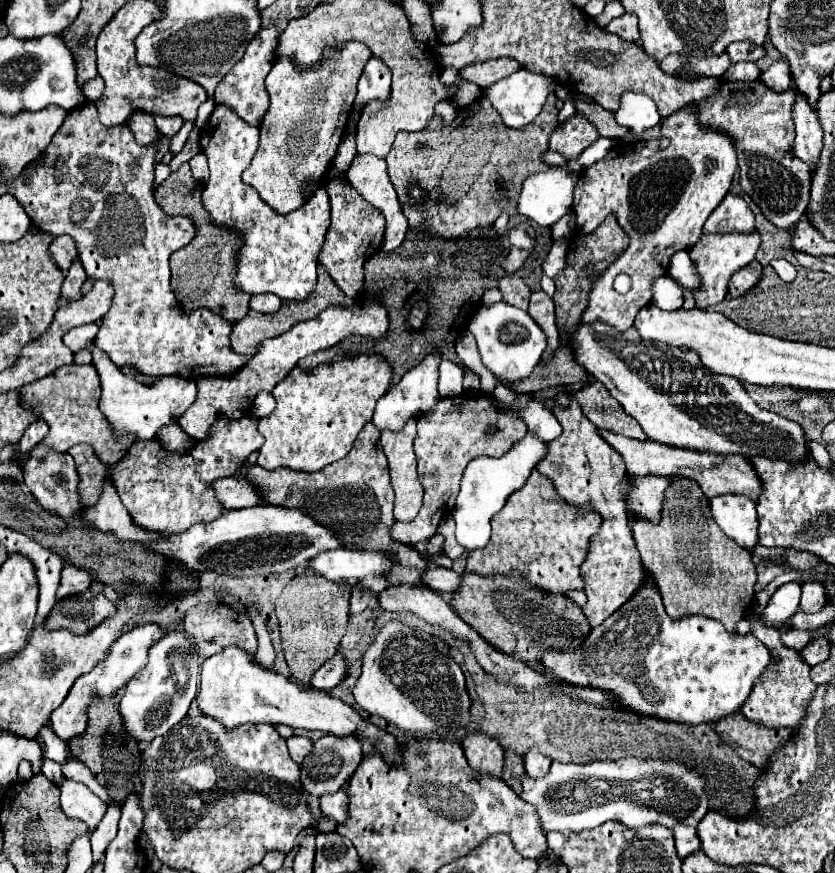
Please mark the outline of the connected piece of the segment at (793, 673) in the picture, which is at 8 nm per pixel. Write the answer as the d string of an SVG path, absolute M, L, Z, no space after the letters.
M759 622L753 624L753 636L757 640L761 640L773 654L773 664L765 670L761 682L753 688L751 696L747 698L747 702L743 704L741 712L745 718L763 724L767 728L789 728L789 730L797 730L797 726L801 726L801 720L805 718L805 710L809 706L809 702L815 696L815 682L809 678L809 670L811 666L799 656L797 650L785 648L781 644L779 632L775 628L763 628Z

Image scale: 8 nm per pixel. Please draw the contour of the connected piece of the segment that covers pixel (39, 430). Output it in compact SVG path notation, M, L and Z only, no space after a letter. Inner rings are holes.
M39 418L37 422L29 424L27 430L25 430L25 434L23 434L21 440L19 440L19 450L21 450L21 452L31 450L33 446L37 446L37 442L41 442L41 440L45 438L47 432L49 432L49 424L47 424L45 420L41 420L41 418Z

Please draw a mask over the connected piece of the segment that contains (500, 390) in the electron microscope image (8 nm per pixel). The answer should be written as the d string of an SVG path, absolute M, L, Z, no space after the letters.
M498 384L493 391L493 397L502 403L513 403L521 394L516 393L503 384Z

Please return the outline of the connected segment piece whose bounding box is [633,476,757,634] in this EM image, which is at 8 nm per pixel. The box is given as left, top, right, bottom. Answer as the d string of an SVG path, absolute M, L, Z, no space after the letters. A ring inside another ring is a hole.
M677 476L677 482L665 492L663 520L655 528L645 520L633 520L633 536L641 552L643 566L653 574L667 614L673 620L685 616L705 616L719 620L731 634L737 632L737 622L753 610L755 598L755 566L751 552L739 548L727 538L711 518L709 500L695 480Z

